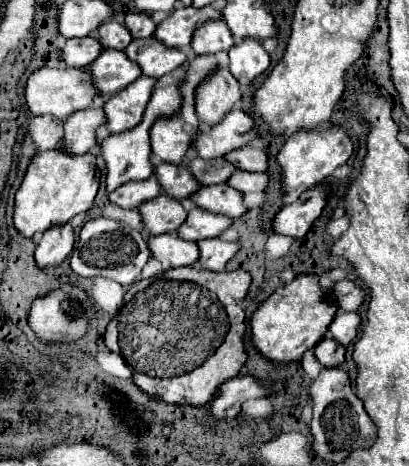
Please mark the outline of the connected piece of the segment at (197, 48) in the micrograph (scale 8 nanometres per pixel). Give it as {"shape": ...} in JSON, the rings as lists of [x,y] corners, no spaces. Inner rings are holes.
{"shape":[[[206,22],[202,24],[192,38],[192,50],[200,54],[216,54],[220,50],[230,50],[234,46],[232,32],[228,30],[226,22]]]}

